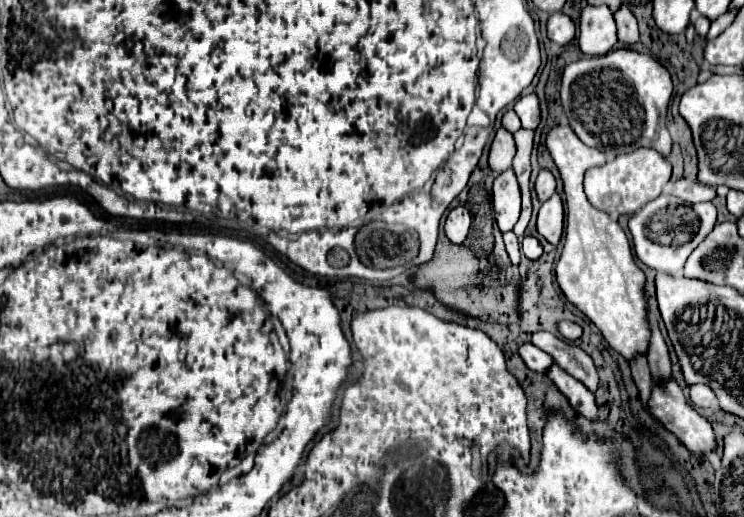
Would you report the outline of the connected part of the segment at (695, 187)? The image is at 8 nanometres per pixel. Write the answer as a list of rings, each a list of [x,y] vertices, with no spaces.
[[[680,177],[672,183],[672,195],[686,203],[700,203],[700,201],[710,201],[716,195],[716,189],[708,187],[704,183],[688,181],[688,179]]]

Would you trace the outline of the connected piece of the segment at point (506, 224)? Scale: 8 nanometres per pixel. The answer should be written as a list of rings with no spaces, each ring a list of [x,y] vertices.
[[[512,169],[502,171],[492,185],[492,207],[494,217],[502,233],[510,231],[520,215],[520,189]]]

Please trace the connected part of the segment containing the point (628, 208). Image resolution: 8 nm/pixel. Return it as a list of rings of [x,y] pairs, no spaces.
[[[640,147],[632,153],[618,155],[600,167],[590,167],[584,175],[584,191],[590,203],[600,211],[606,211],[608,215],[632,215],[662,193],[670,175],[672,167],[658,151]]]

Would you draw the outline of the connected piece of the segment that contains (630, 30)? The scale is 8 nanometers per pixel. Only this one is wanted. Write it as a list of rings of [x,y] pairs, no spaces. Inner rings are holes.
[[[620,5],[620,9],[614,13],[614,19],[618,25],[618,39],[624,45],[636,43],[638,41],[638,23],[636,23],[634,13],[626,5]]]

